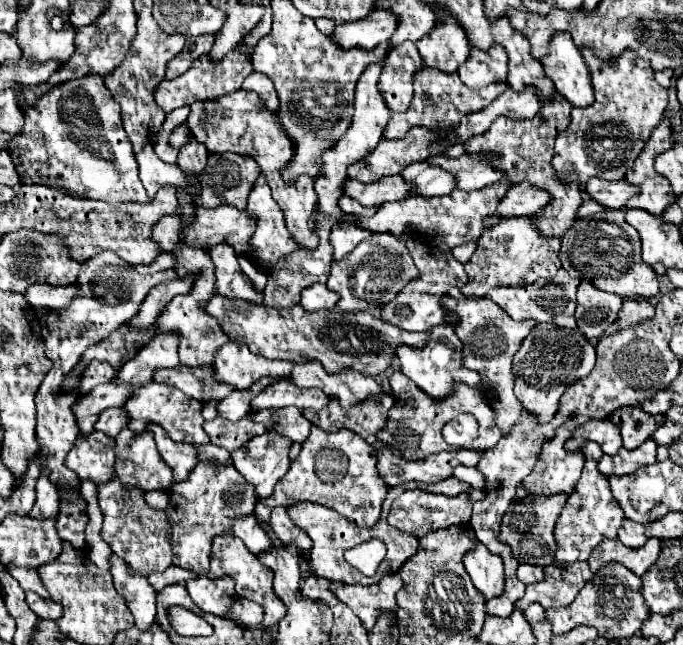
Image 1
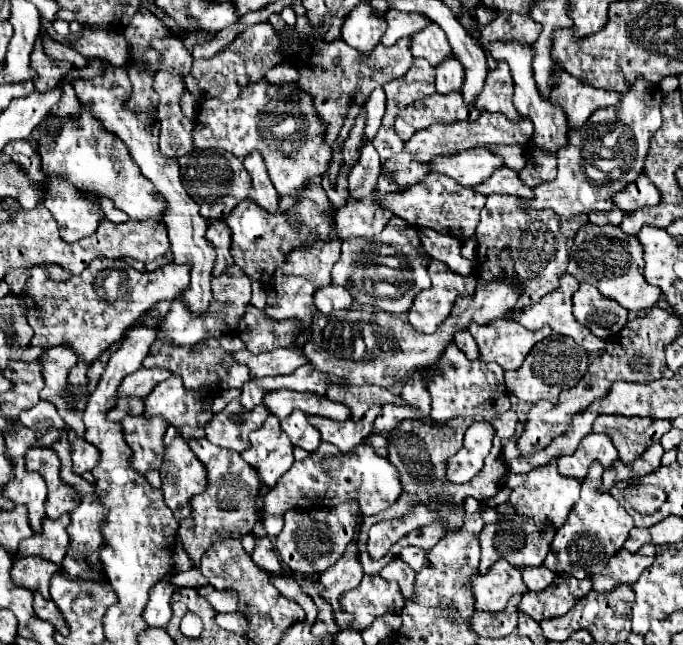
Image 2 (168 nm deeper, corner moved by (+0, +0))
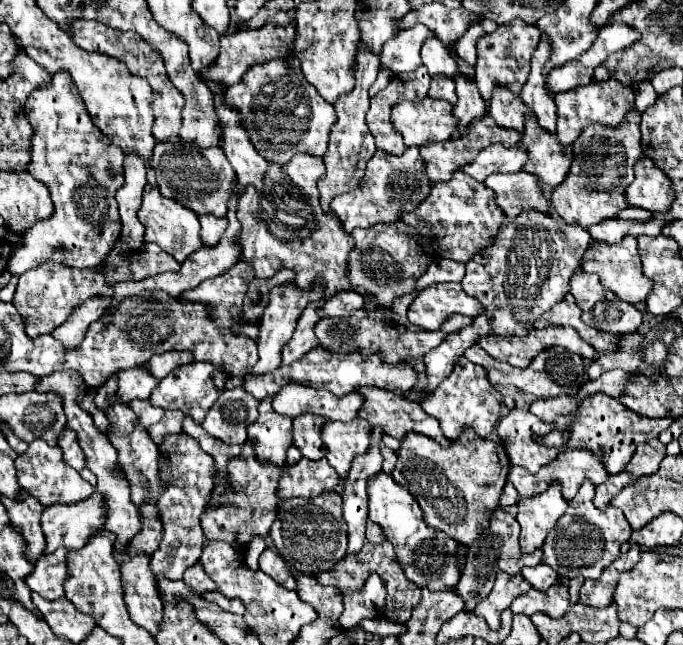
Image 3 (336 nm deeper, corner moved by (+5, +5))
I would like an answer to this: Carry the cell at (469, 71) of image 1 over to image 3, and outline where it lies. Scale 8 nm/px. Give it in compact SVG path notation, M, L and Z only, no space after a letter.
M495 86L495 94L487 106L487 114L495 120L495 124L523 132L525 116L529 112L529 106L521 100L519 94L511 94L511 90L503 90L503 86Z

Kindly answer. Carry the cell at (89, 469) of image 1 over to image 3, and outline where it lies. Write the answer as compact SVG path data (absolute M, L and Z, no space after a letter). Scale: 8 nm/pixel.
M63 432L63 434L59 436L59 446L61 446L61 450L63 450L63 460L65 460L71 468L75 468L75 470L79 472L79 470L85 468L85 454L83 454L81 446L77 444L77 440L65 438L65 434L67 434L67 432Z

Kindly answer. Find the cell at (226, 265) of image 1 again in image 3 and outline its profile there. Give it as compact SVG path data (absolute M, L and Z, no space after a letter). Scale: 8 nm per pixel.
M205 214L205 216L199 216L199 222L201 222L201 240L205 246L215 246L225 228L227 228L227 218L217 218L217 216L211 216L211 214Z

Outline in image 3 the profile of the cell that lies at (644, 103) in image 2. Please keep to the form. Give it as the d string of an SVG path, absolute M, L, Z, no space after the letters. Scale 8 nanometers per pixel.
M633 106L619 130L611 130L611 126L587 126L587 130L583 130L579 140L573 144L573 158L577 158L577 162L551 196L553 210L567 224L599 224L607 218L615 218L619 210L627 208L623 190L633 182L633 166L643 154L639 122L641 112Z

